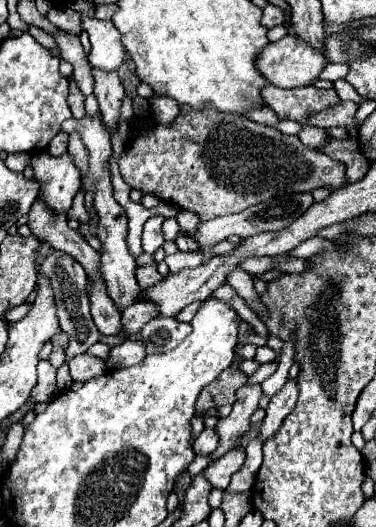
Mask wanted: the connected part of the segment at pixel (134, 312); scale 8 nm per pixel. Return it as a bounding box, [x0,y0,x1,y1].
[122,303,156,335]

